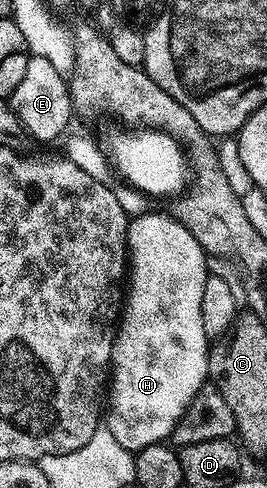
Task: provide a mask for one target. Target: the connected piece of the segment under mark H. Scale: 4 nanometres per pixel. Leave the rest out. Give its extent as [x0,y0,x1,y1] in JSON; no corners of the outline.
[107,212,211,453]

